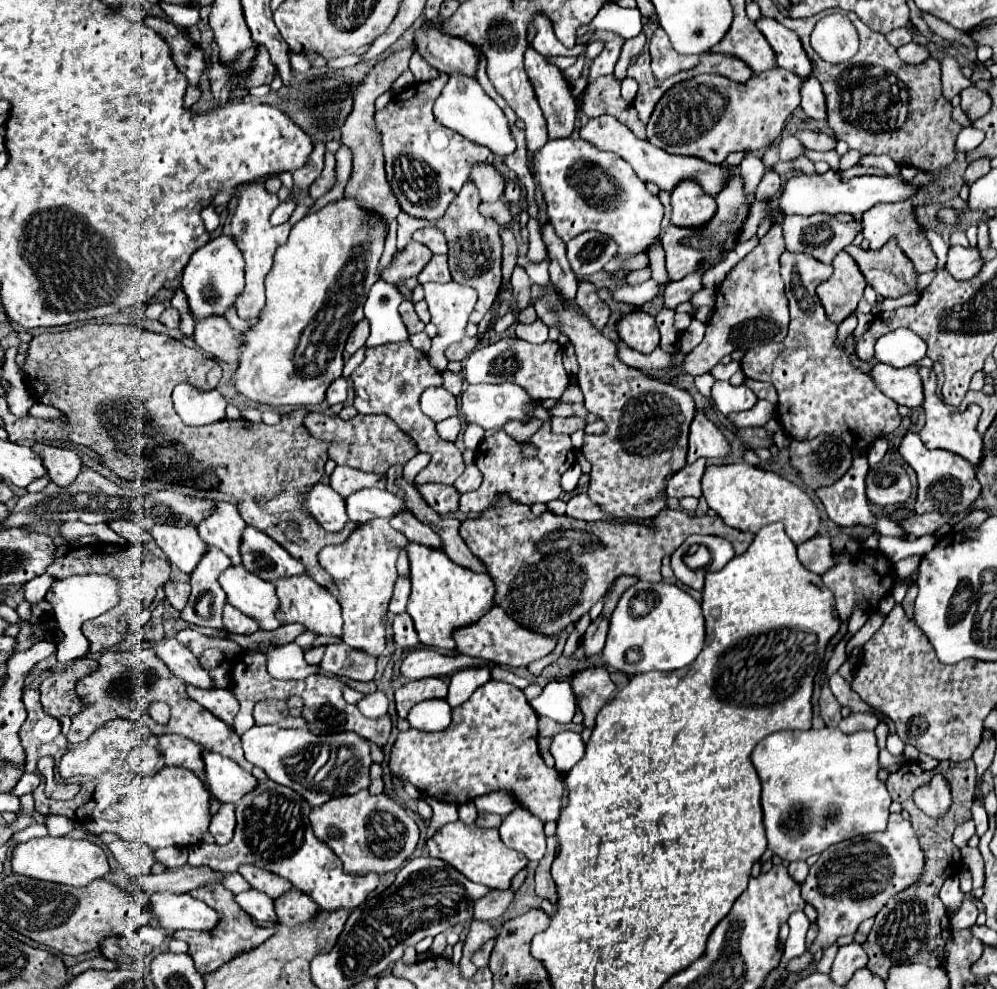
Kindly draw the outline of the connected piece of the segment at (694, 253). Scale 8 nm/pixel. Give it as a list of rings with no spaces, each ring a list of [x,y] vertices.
[[[735,167],[729,177],[727,177],[727,185],[723,185],[723,189],[717,193],[715,201],[717,201],[717,211],[713,215],[711,221],[707,221],[701,227],[677,227],[677,225],[667,225],[663,229],[663,237],[661,237],[661,245],[665,249],[667,255],[667,271],[671,281],[679,281],[689,273],[695,273],[699,269],[699,265],[703,261],[717,265],[719,261],[723,261],[727,257],[729,251],[735,249],[739,233],[743,229],[743,221],[749,215],[749,207],[751,207],[751,199],[747,197],[747,193],[743,191],[743,175],[741,169]]]

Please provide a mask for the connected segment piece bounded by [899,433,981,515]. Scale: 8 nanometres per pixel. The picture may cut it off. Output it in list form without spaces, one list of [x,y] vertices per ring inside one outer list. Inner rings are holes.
[[[907,433],[903,437],[899,453],[915,469],[917,479],[919,479],[915,513],[937,511],[937,513],[955,515],[955,513],[967,509],[981,495],[981,485],[977,481],[977,475],[975,475],[975,469],[971,463],[967,463],[965,459],[959,459],[959,455],[951,455],[949,451],[927,449],[917,433]]]

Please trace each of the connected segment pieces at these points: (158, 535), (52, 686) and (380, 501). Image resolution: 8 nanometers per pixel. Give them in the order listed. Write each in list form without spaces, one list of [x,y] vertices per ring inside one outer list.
[[[155,525],[151,535],[167,559],[185,573],[193,573],[207,551],[207,545],[201,541],[195,527]]]
[[[84,656],[77,659],[65,671],[47,677],[39,687],[41,705],[43,705],[45,713],[55,719],[63,717],[63,715],[75,717],[77,713],[81,713],[83,703],[79,701],[75,685],[79,679],[83,679],[97,668],[98,664],[91,664],[89,658]]]
[[[363,489],[347,497],[347,515],[351,521],[367,523],[371,519],[383,517],[391,519],[403,511],[411,511],[403,497],[381,489]]]

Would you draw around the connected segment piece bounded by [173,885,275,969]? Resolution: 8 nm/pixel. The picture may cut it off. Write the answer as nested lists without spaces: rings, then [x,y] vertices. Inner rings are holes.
[[[223,885],[199,887],[191,895],[195,899],[201,899],[203,903],[207,903],[209,907],[213,907],[215,911],[219,911],[223,915],[219,927],[215,927],[213,931],[177,931],[173,935],[177,939],[183,939],[183,941],[189,943],[189,955],[193,957],[197,969],[219,969],[231,957],[237,957],[237,955],[241,955],[245,951],[251,951],[251,949],[259,947],[261,943],[265,943],[275,933],[275,927],[257,927],[253,923],[253,919],[247,913],[243,913],[241,907],[233,901],[233,893],[229,889],[225,889]]]

